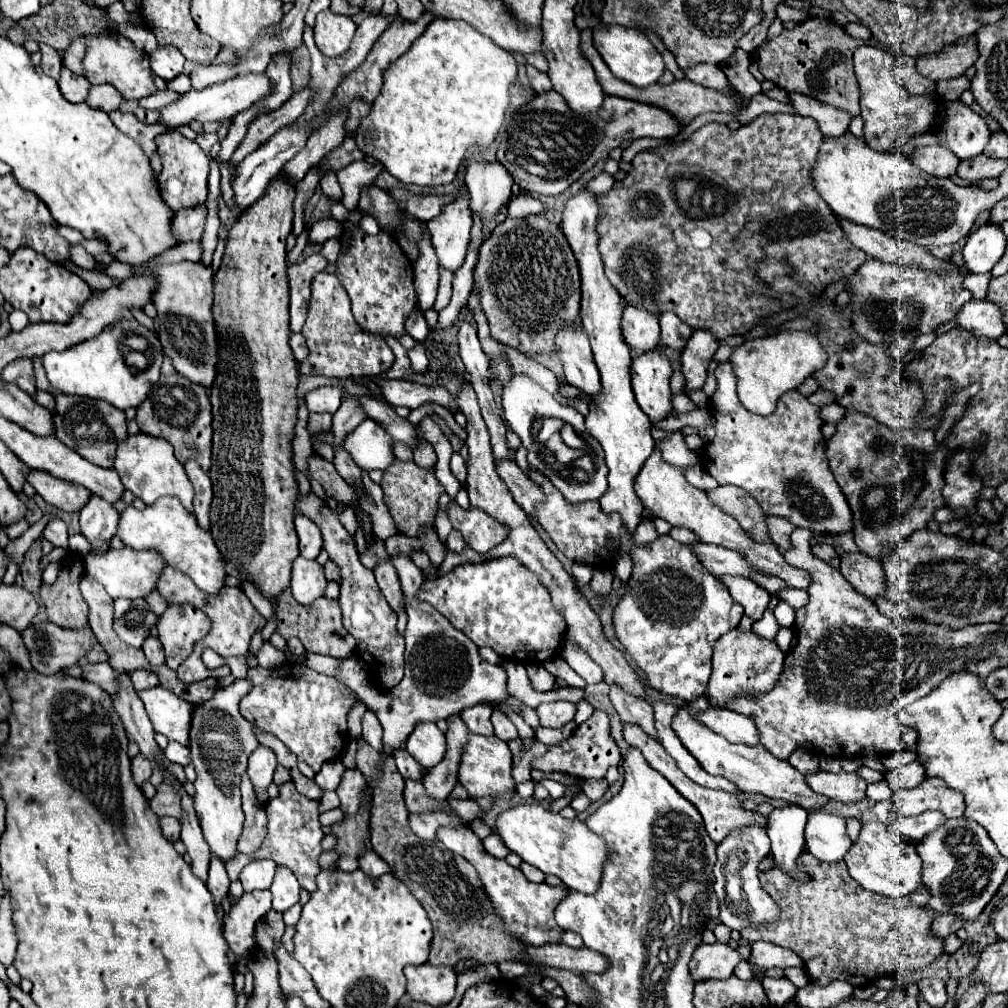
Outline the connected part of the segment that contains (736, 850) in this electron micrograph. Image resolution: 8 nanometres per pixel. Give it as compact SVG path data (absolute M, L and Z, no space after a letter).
M746 827L734 831L718 845L718 861L714 865L714 891L720 901L720 921L734 931L744 927L768 925L780 919L780 905L760 887L760 869L758 863L770 855L770 839L762 827Z

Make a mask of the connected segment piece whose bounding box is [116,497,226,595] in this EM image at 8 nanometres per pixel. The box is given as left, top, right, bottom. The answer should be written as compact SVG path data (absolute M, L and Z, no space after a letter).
M164 497L146 509L138 511L134 507L126 507L120 515L120 525L116 535L122 543L136 551L156 551L166 565L176 567L188 575L194 585L204 593L218 593L224 585L224 561L212 541L212 535L198 527L194 515L190 515L178 499Z

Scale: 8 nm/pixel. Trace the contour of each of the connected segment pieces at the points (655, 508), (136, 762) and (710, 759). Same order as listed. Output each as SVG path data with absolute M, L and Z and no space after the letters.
M654 447L654 453L646 459L644 467L640 469L640 475L636 475L636 495L640 497L644 507L648 511L652 511L652 515L662 517L662 519L666 519L668 523L672 523L676 527L686 527L686 529L694 531L704 543L716 543L716 545L740 551L748 559L748 563L752 563L754 567L758 567L760 571L764 571L768 575L776 575L776 577L784 579L786 583L790 583L790 587L806 589L812 583L812 577L808 575L808 571L788 565L784 561L782 553L776 551L774 545L754 543L748 537L748 533L742 531L742 527L736 523L736 519L732 519L728 513L720 511L720 507L716 507L712 503L712 499L708 499L706 491L700 491L700 489L692 487L684 479L682 469L672 467L670 463L666 463L662 459L662 453L660 453L658 447Z
M136 755L132 759L132 779L140 787L144 781L148 781L152 775L152 765L144 755Z
M702 695L700 699L686 703L684 707L678 709L678 713L672 719L672 729L676 731L678 739L684 743L684 747L700 761L700 765L710 773L710 775L722 775L728 781L736 783L742 791L746 793L762 793L766 797L776 797L776 799L784 799L788 803L794 805L802 805L804 809L818 809L822 807L828 799L810 791L810 787L804 781L804 775L800 771L796 771L788 761L780 761L776 759L770 751L766 751L764 747L748 747L748 745L734 745L728 743L722 735L714 733L708 727L702 727L702 723L698 723L698 719L694 717L694 713L706 711L710 707L710 703L706 701L706 697Z

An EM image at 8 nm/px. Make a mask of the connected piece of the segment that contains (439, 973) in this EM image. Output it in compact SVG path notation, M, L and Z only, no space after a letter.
M430 963L404 969L408 979L408 993L414 1001L428 1003L432 1007L446 1007L454 997L456 973L452 967L434 967Z

